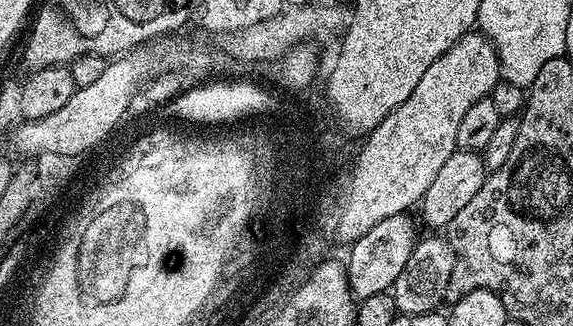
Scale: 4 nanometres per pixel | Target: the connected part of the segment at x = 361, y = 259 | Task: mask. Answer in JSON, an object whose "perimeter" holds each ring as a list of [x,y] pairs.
{"perimeter":[[[406,212],[395,213],[370,228],[366,235],[350,247],[346,267],[349,288],[356,300],[391,291],[394,280],[398,280],[418,241],[418,233],[416,234],[414,222],[410,217],[412,216]]]}

